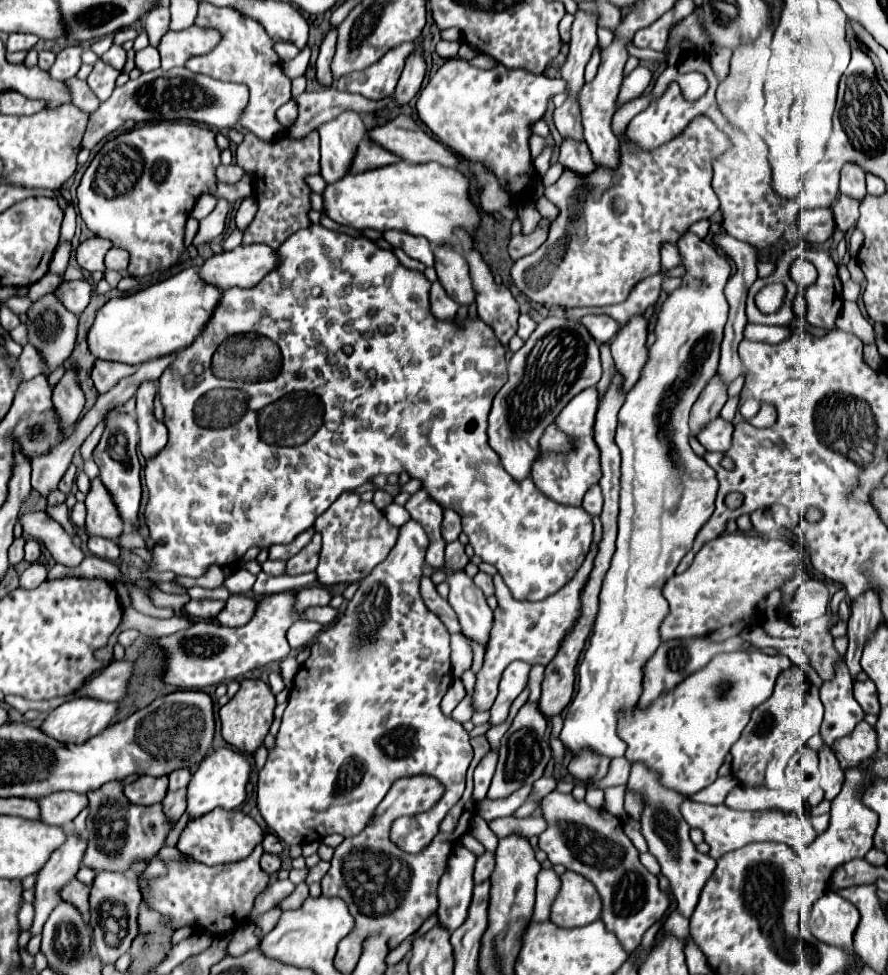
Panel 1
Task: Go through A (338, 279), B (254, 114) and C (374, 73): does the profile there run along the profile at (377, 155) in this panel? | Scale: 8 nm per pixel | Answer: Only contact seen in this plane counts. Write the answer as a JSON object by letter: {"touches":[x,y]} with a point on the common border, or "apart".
{"A":"apart","B":"apart","C":"apart"}

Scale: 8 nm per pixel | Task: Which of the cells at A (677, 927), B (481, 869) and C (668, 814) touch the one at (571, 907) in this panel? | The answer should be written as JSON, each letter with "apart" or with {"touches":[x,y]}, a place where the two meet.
{"A":"apart","B":"apart","C":"apart"}

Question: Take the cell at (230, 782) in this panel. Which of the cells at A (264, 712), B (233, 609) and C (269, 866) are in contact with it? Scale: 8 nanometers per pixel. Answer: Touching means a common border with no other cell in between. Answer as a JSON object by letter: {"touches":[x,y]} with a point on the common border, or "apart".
{"A":{"touches":[237,749]},"B":"apart","C":"apart"}

